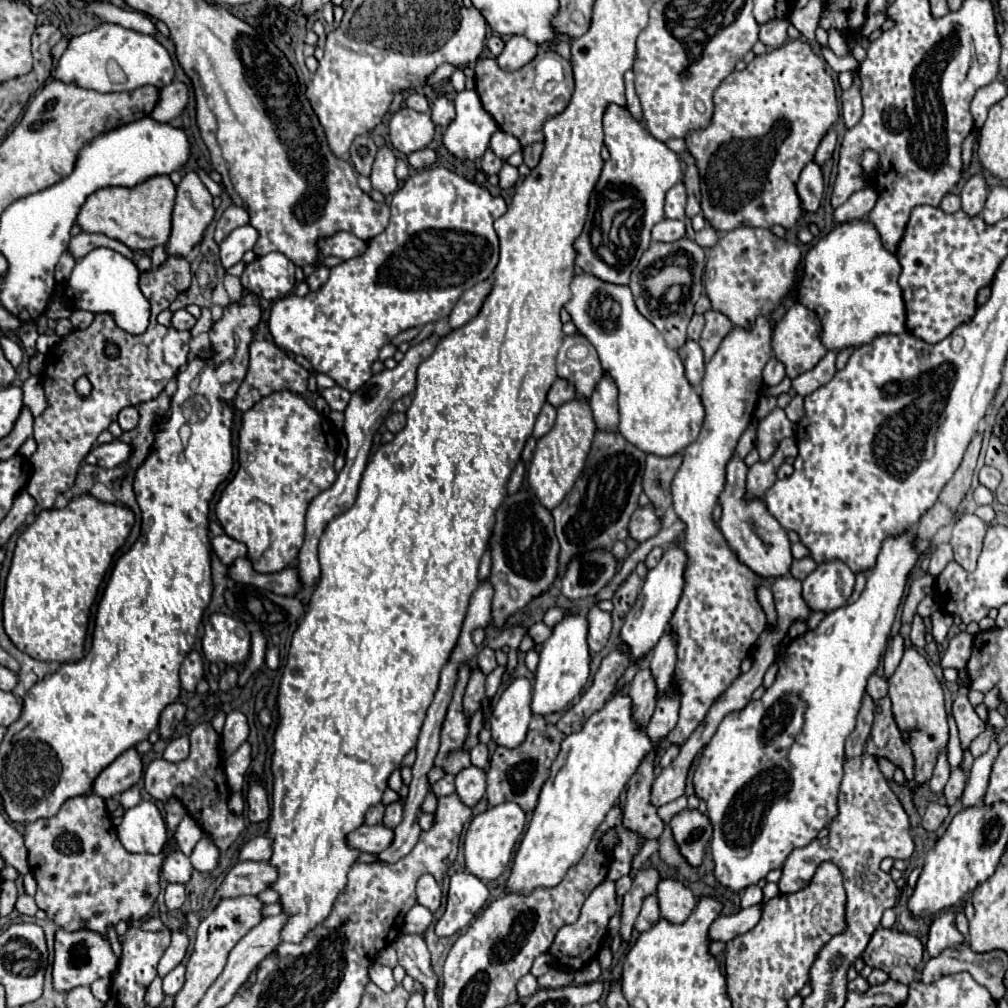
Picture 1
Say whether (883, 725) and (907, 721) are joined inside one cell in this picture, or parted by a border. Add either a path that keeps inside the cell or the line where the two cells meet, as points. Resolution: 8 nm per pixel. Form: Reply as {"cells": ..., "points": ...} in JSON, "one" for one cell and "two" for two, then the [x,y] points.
{"cells":"two","points":[[888,696],[891,701],[893,720],[900,730],[904,743],[912,750],[913,778],[917,788]]}

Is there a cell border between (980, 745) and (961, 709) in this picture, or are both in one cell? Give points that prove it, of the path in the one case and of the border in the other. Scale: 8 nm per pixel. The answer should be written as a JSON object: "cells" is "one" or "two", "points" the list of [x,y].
{"cells":"two","points":[[969,750],[970,743],[974,741],[974,739],[976,739],[976,737],[978,737],[980,733],[983,733],[985,731],[986,725]]}

